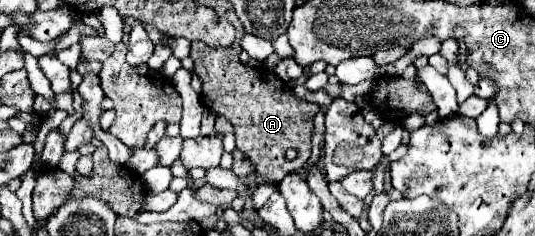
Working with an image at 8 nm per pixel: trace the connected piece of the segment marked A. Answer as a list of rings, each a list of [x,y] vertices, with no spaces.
[[[236,36],[235,45],[229,49],[191,43],[191,59],[195,63],[193,71],[203,85],[203,105],[213,113],[229,119],[229,123],[235,127],[237,149],[247,153],[247,159],[255,167],[257,175],[261,175],[267,183],[277,185],[289,171],[299,169],[299,165],[311,157],[313,115],[319,111],[319,107],[295,97],[287,83],[283,83],[269,69],[263,71],[241,63],[237,57],[237,47],[241,47],[240,39]]]

